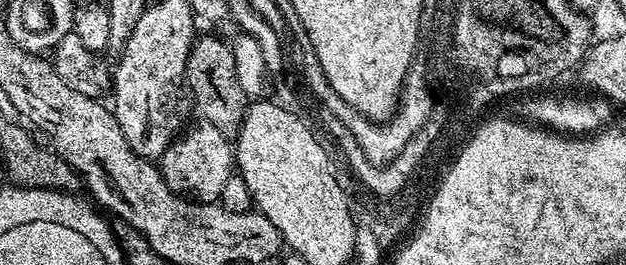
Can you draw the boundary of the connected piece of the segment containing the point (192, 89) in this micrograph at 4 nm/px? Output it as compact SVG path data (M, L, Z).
M209 35L192 41L184 75L186 87L191 107L200 111L199 119L217 127L227 138L232 138L239 132L240 123L244 120L246 97L242 86L238 86L238 74L234 74L231 47L220 36Z

